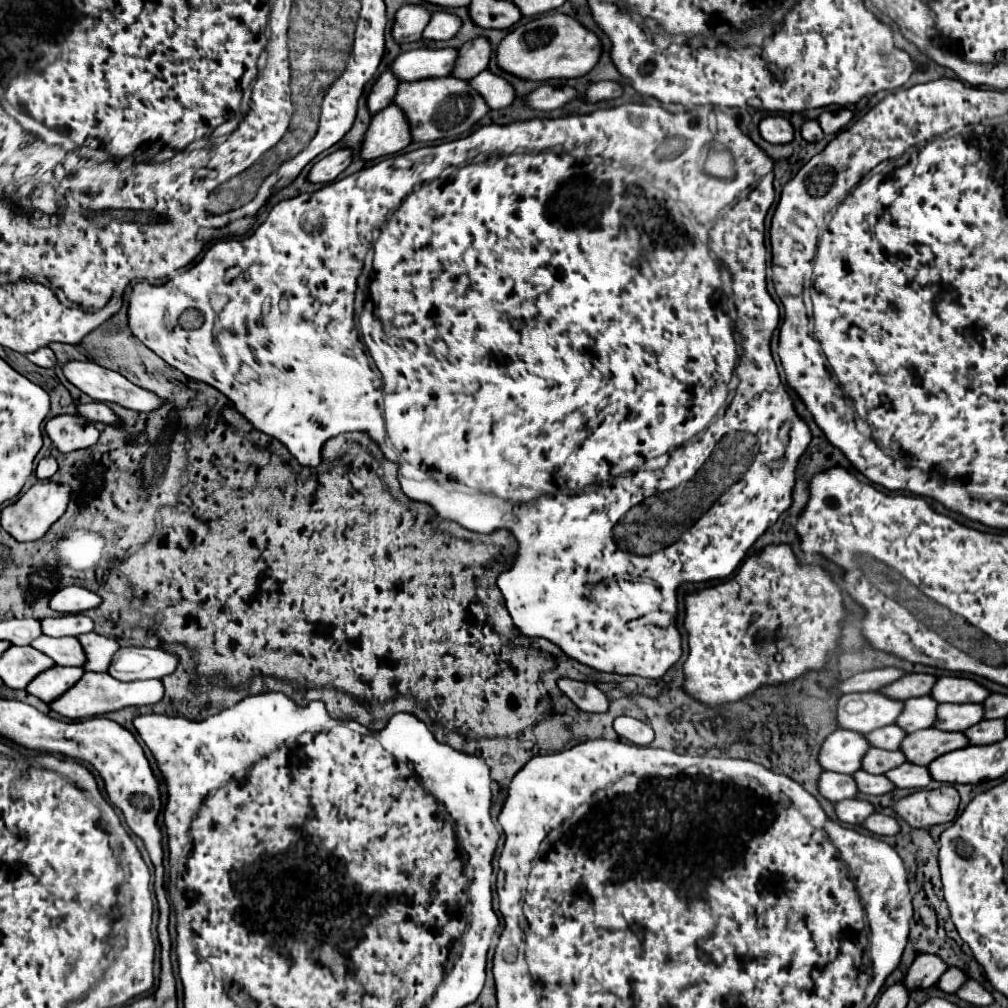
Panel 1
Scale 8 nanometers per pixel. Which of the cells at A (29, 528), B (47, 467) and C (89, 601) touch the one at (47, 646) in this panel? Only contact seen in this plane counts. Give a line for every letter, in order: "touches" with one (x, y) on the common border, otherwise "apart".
A: apart
B: apart
C: apart

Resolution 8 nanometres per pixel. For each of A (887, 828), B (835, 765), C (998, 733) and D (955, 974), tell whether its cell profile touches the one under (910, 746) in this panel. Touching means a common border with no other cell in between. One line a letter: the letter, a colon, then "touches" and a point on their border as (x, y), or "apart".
A: apart
B: apart
C: touches (966, 737)
D: apart

